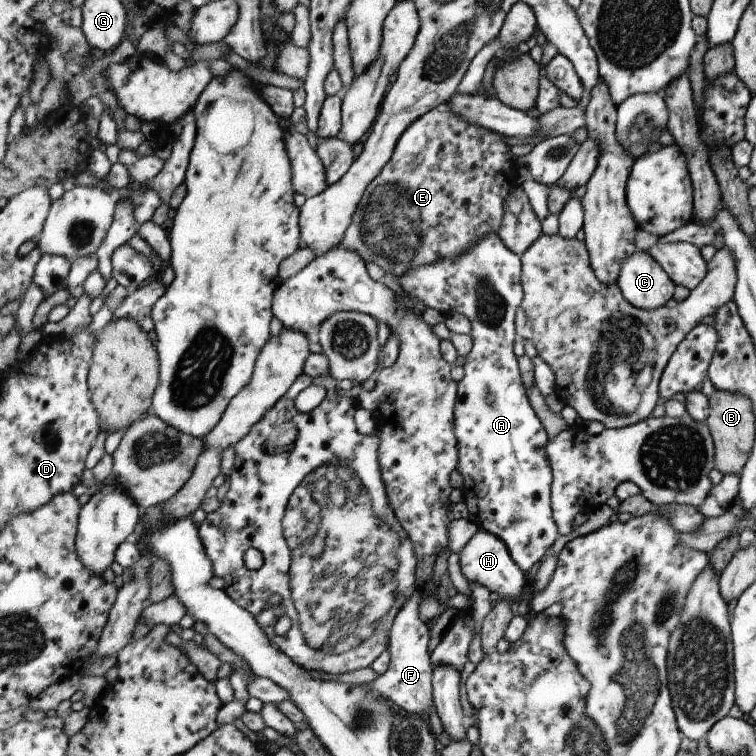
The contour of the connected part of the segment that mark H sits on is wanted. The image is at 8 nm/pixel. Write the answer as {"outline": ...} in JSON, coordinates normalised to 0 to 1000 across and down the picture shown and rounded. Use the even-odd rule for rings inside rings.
{"outline":[[[634,700],[623,712],[618,722],[607,733],[607,749],[610,758],[618,769],[644,776],[648,783],[657,783],[665,791],[671,791],[681,799],[683,806],[697,810],[698,787],[694,778],[693,753],[683,745],[673,730],[672,721],[661,709],[647,704],[644,700]]]}

